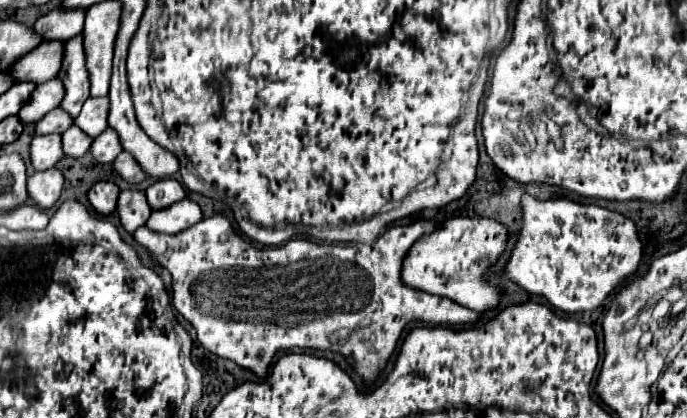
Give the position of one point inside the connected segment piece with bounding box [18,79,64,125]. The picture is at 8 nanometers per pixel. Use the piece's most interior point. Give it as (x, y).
(48, 95)

